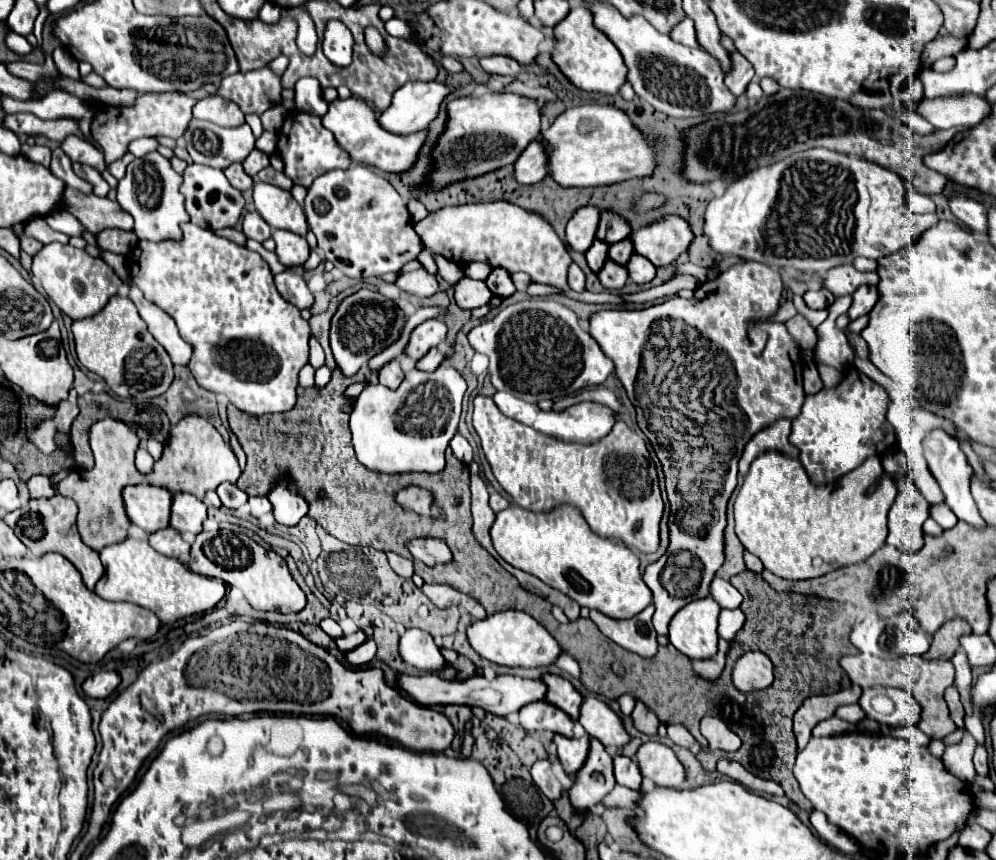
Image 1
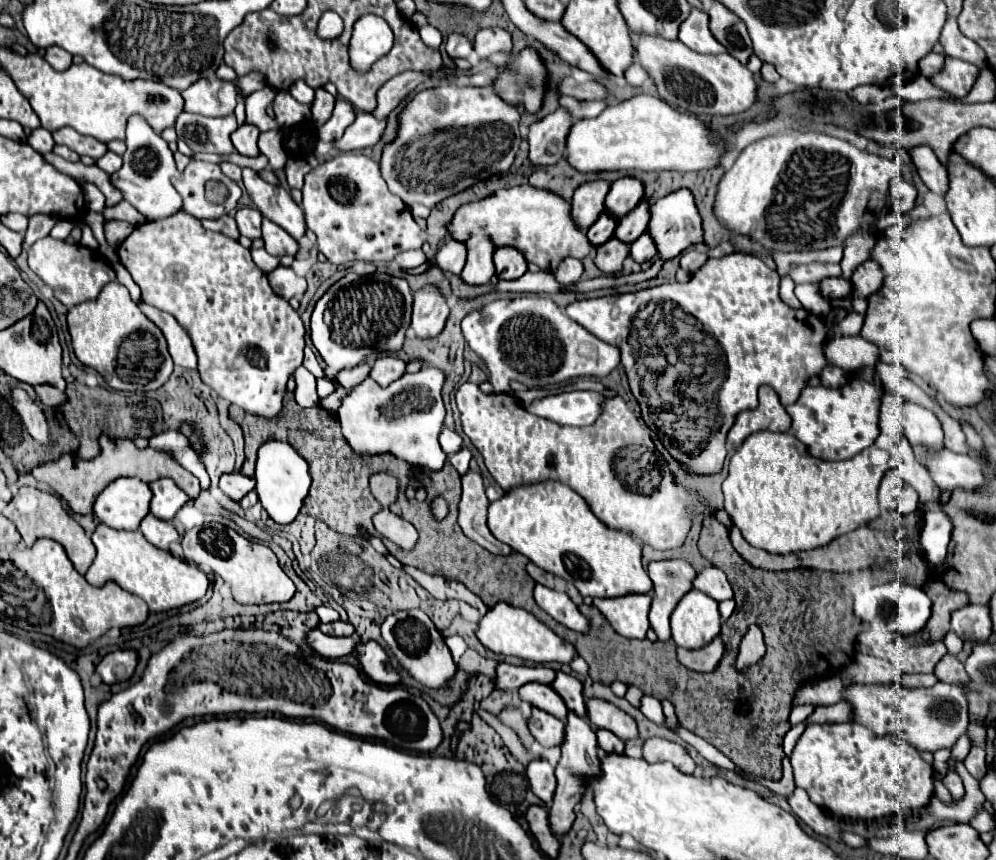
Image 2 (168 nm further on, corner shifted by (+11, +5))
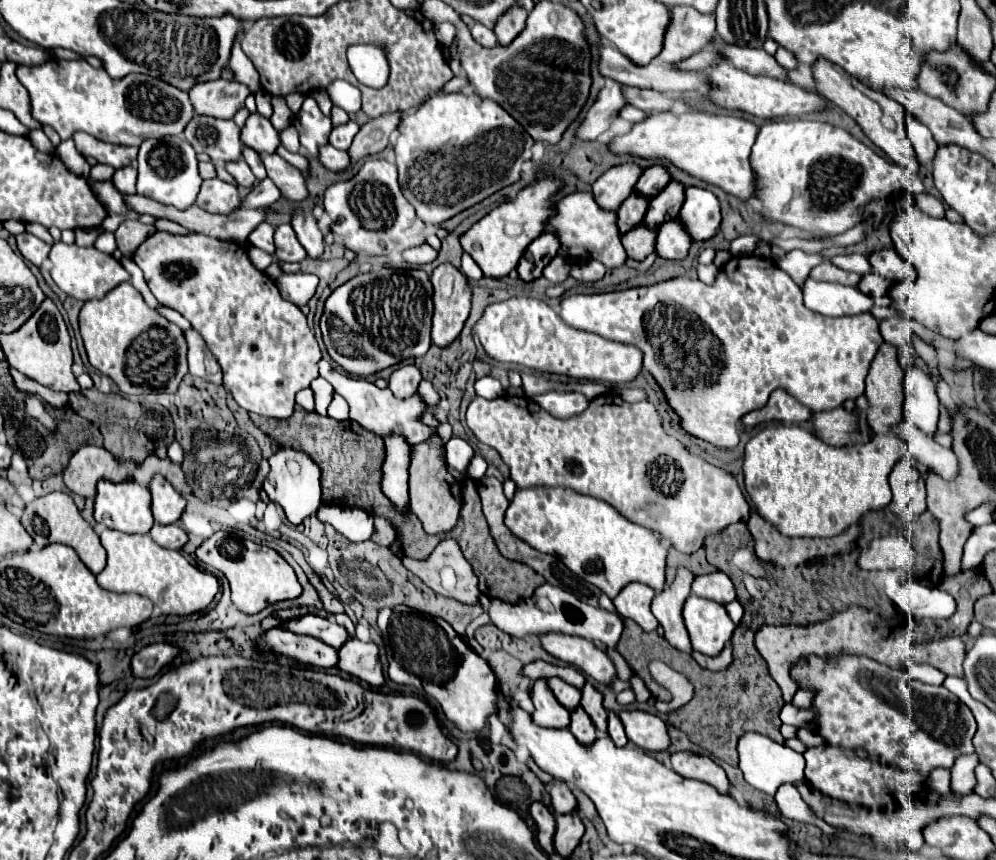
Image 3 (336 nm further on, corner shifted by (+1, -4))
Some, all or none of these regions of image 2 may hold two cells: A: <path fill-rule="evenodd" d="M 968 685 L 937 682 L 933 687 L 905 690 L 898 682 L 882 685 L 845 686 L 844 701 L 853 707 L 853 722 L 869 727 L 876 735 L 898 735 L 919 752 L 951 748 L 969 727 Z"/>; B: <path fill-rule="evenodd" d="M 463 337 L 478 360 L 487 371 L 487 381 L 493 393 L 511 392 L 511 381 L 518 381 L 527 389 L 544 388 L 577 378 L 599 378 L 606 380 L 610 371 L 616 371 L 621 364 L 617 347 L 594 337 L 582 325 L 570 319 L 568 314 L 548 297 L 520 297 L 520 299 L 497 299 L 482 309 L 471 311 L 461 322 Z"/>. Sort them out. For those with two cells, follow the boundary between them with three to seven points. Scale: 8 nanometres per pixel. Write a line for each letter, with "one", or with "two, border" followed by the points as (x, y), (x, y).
A: one
B: one

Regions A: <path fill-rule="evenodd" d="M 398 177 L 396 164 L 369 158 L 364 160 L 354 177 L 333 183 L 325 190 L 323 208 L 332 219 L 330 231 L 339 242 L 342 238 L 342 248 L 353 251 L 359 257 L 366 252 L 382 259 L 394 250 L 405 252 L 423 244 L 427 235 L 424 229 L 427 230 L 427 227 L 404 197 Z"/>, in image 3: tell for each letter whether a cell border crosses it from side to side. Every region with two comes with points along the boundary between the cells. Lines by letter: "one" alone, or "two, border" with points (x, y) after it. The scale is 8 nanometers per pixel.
A: one

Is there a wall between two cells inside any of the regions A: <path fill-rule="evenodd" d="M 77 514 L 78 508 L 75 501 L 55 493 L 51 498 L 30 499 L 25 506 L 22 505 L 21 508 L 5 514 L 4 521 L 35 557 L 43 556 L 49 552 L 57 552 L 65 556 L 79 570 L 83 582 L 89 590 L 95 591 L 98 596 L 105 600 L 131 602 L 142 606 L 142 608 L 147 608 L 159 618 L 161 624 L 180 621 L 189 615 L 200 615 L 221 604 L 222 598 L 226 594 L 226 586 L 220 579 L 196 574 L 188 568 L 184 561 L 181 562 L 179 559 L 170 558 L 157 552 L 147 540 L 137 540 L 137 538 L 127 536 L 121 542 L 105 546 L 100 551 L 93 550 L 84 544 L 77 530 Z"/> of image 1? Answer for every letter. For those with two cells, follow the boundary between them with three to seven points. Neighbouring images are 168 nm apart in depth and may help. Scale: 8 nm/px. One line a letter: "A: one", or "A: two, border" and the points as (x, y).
A: two, border (100, 551), (99, 559), (103, 566), (103, 573), (94, 585), (94, 590)

